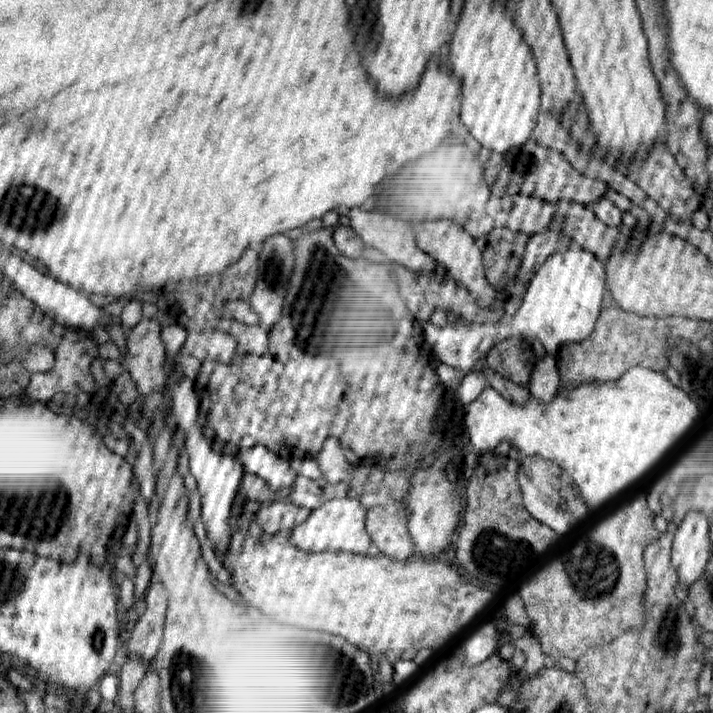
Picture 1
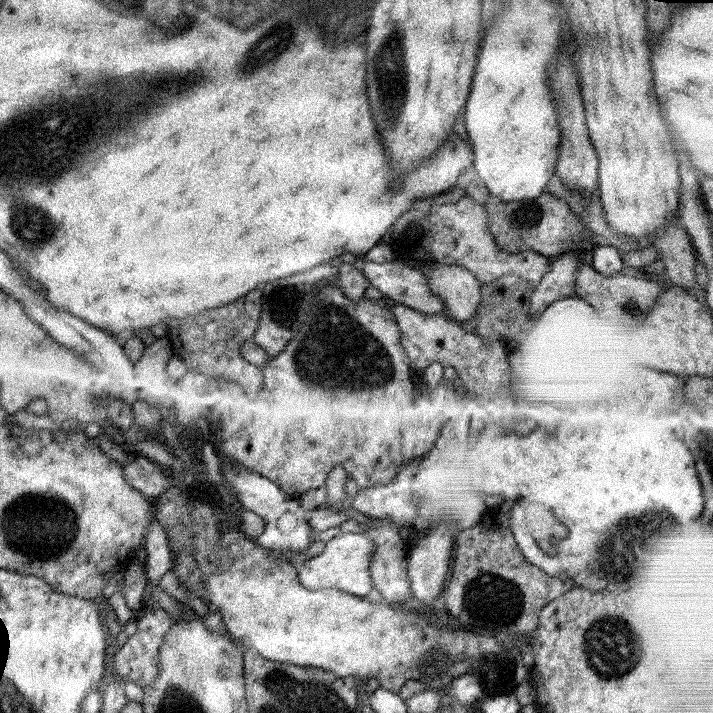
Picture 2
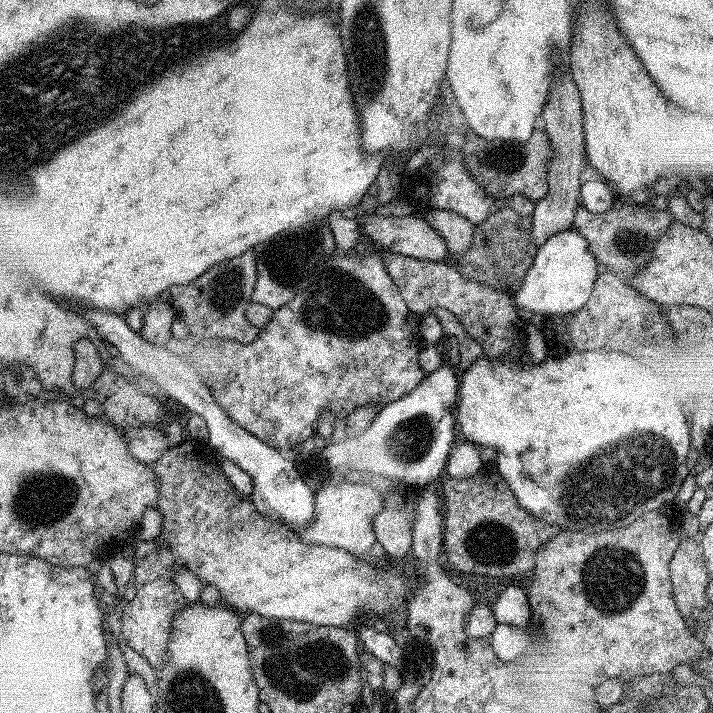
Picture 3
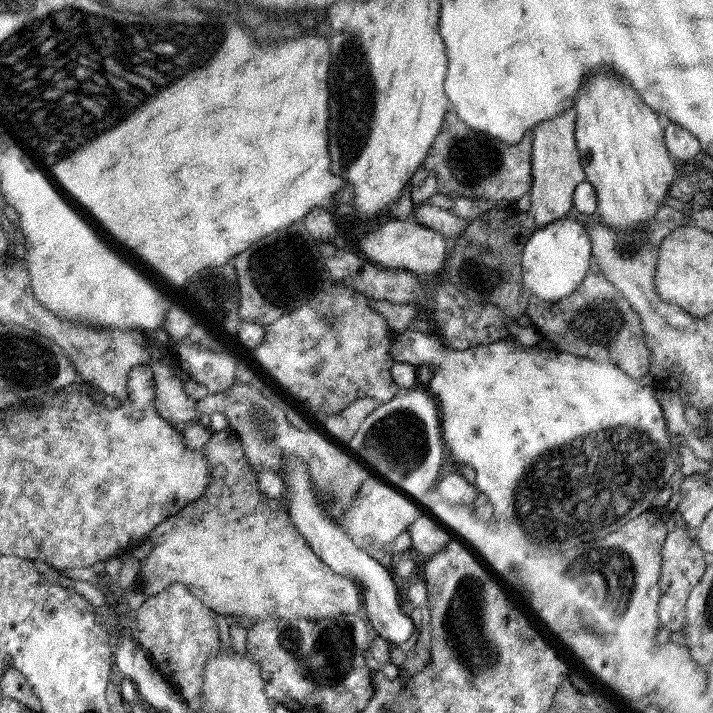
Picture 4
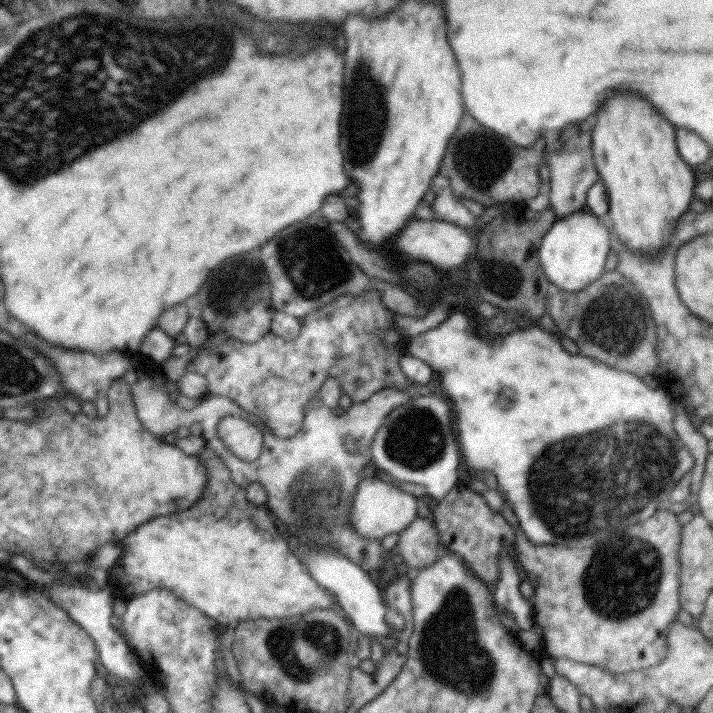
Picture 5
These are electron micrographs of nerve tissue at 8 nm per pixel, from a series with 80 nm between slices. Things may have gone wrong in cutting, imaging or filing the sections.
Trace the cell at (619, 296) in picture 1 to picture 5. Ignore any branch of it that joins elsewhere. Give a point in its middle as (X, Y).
(711, 271)

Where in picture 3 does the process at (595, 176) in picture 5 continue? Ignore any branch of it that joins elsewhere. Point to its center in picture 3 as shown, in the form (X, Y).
(564, 120)

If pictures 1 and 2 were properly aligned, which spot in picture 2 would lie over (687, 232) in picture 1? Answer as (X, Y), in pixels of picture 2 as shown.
(683, 287)

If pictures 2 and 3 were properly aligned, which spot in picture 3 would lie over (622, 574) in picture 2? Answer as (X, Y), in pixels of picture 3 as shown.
(616, 508)

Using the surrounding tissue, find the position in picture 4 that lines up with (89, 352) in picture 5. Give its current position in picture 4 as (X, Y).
(113, 341)

